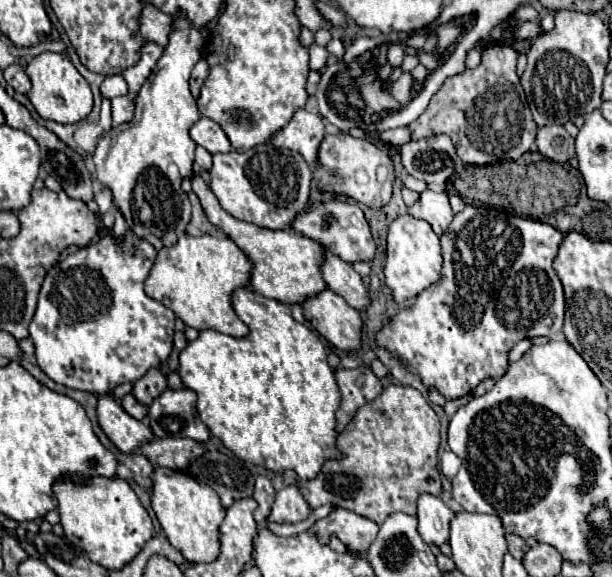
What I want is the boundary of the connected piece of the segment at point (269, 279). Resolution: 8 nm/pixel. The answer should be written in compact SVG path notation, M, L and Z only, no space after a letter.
M198 174L192 176L192 190L200 198L204 214L208 216L208 220L216 228L226 232L226 236L230 236L234 240L234 244L252 262L252 272L250 272L250 282L248 282L248 286L252 290L256 290L258 294L262 294L266 298L274 298L274 300L280 300L284 304L292 304L292 302L302 302L304 298L314 296L326 288L326 284L320 276L320 260L322 260L324 246L316 244L314 240L298 234L294 230L272 232L268 228L260 228L256 224L248 224L248 222L232 218L230 214L226 214L222 210L218 198L210 190L210 186L204 182L204 178Z

